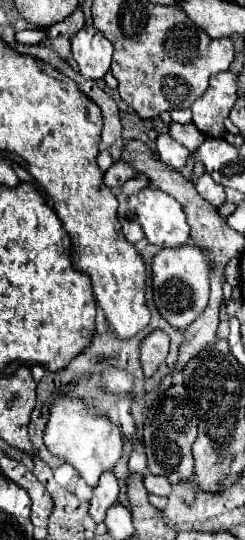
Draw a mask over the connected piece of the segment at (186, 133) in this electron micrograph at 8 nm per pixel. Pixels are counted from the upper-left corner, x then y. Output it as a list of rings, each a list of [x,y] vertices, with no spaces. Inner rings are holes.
[[[171,123],[169,127],[169,133],[175,141],[179,141],[183,147],[187,147],[189,151],[195,151],[197,145],[201,145],[205,141],[205,135],[193,125],[193,123],[187,123],[187,125],[179,125],[179,123]]]

